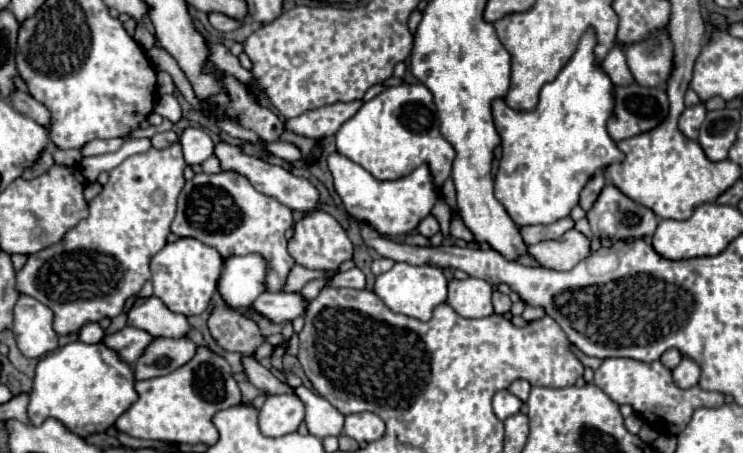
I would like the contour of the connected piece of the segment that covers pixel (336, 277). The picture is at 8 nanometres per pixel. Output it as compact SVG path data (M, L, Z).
M350 269L346 273L334 273L328 277L328 287L352 287L352 289L364 289L366 285L366 279L364 279L364 273L360 269Z

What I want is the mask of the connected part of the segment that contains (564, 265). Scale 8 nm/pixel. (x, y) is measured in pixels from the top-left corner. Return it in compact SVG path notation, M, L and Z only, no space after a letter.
M570 229L560 239L528 245L528 253L542 267L556 271L570 271L570 267L574 267L578 261L590 255L590 239L584 233Z

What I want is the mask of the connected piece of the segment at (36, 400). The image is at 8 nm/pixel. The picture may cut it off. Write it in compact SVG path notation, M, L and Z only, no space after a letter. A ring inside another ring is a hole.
M74 341L52 351L38 363L28 403L28 417L36 427L48 417L54 417L72 433L90 437L112 427L136 399L138 395L134 391L134 373L130 365L122 363L118 355L102 343L86 345L82 341Z

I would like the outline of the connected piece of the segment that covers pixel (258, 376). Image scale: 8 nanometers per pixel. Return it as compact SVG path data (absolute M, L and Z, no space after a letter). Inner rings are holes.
M244 357L242 359L242 367L244 367L244 373L248 377L248 381L258 387L260 391L272 395L272 393L292 393L292 389L286 385L286 383L280 383L268 369L264 369L254 357Z

